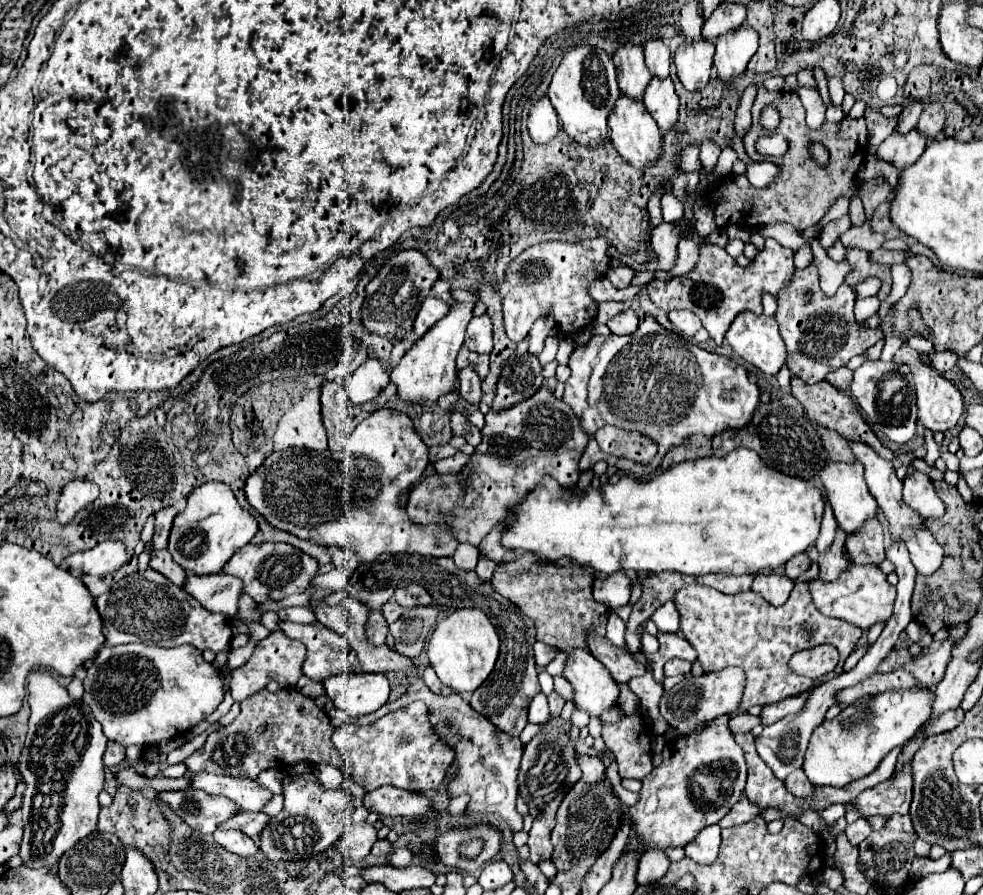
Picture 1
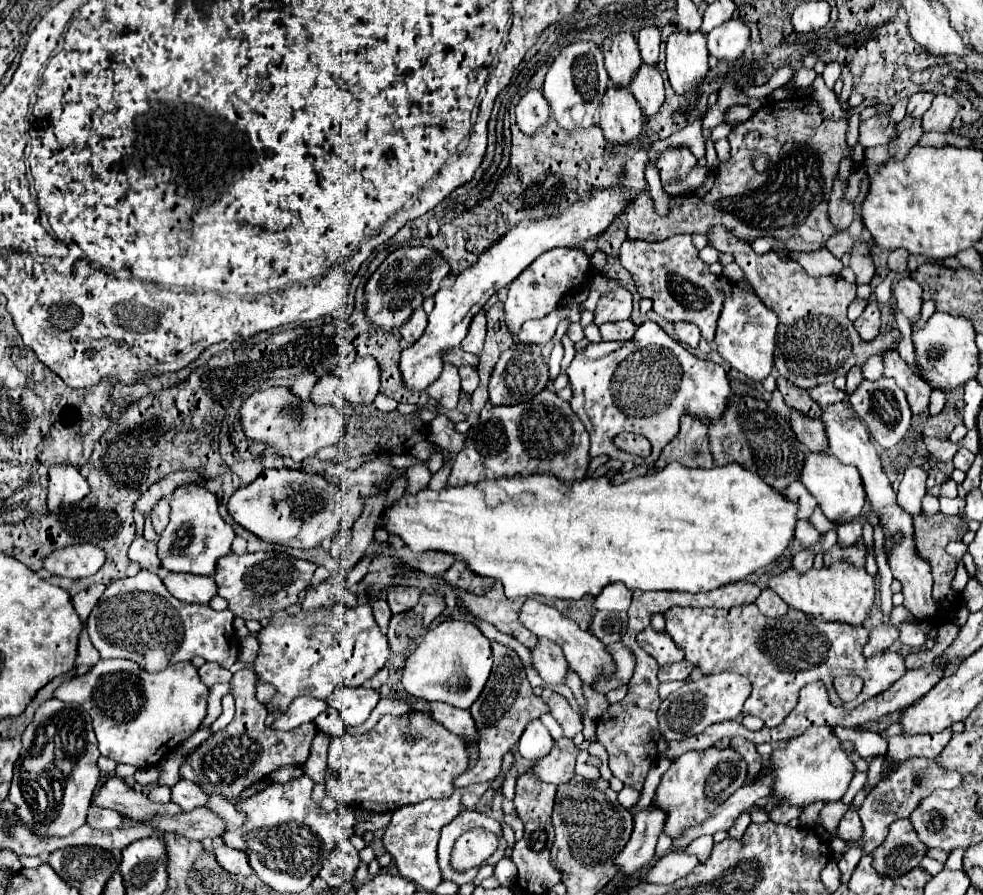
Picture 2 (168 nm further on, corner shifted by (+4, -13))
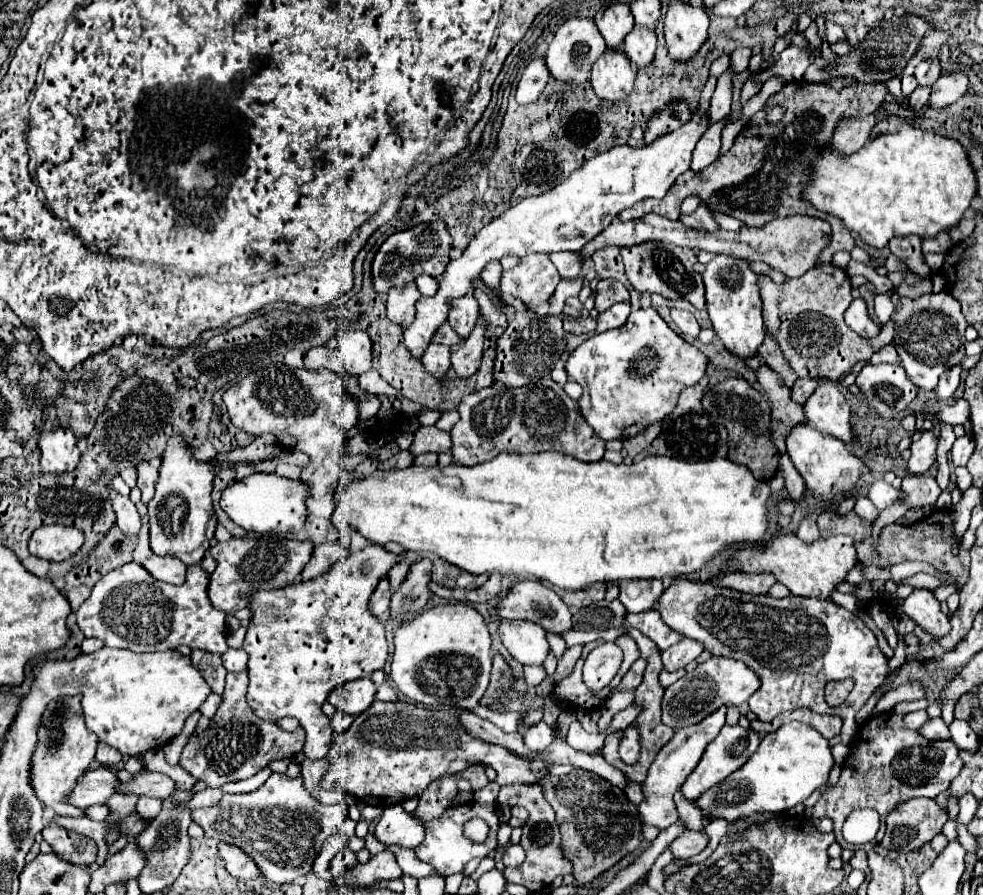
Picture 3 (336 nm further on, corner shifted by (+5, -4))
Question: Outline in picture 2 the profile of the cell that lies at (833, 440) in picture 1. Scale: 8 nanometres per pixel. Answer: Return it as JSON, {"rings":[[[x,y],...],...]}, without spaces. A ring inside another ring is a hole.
{"rings":[[[792,410],[790,424],[792,424],[792,430],[804,450],[818,452],[818,454],[828,452],[828,436],[824,432],[822,422],[816,422],[812,418],[804,418],[804,414],[796,414],[796,410]]]}

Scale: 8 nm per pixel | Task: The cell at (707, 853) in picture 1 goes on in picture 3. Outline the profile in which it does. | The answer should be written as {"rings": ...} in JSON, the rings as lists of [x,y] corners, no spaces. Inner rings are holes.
{"rings":[[[679,788],[676,793],[674,794],[674,803],[676,805],[679,818],[685,821],[690,821],[692,827],[697,828],[689,828],[695,831],[702,831],[703,830],[703,817],[701,811],[697,809],[692,802],[687,801],[682,793],[681,789]]]}

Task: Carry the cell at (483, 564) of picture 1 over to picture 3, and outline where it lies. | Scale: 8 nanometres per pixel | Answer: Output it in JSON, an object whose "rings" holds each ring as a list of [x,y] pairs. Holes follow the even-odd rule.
{"rings":[[[465,601],[441,603],[413,621],[403,621],[395,631],[391,679],[415,703],[473,711],[489,685],[491,661],[491,639],[483,617]]]}

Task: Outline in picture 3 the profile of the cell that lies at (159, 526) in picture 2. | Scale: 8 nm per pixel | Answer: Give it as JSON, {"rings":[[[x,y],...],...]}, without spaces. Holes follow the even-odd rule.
{"rings":[[[149,461],[137,463],[137,487],[141,489],[141,501],[147,505],[151,501],[151,493],[155,493],[155,477],[157,469]]]}

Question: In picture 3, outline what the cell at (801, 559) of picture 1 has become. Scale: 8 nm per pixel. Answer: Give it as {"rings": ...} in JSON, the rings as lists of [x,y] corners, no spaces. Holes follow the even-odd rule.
{"rings":[[[805,517],[799,527],[797,527],[797,535],[807,541],[807,543],[813,543],[819,539],[819,529],[817,529],[817,523],[811,519],[811,517]]]}

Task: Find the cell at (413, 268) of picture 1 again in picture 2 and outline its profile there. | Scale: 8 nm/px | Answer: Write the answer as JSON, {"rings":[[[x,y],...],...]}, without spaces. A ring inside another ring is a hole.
{"rings":[[[416,246],[400,248],[392,252],[380,268],[370,276],[366,284],[366,318],[384,332],[392,332],[410,320],[412,312],[422,306],[424,298],[436,294],[440,282],[450,274],[450,266],[438,256],[438,252]]]}

